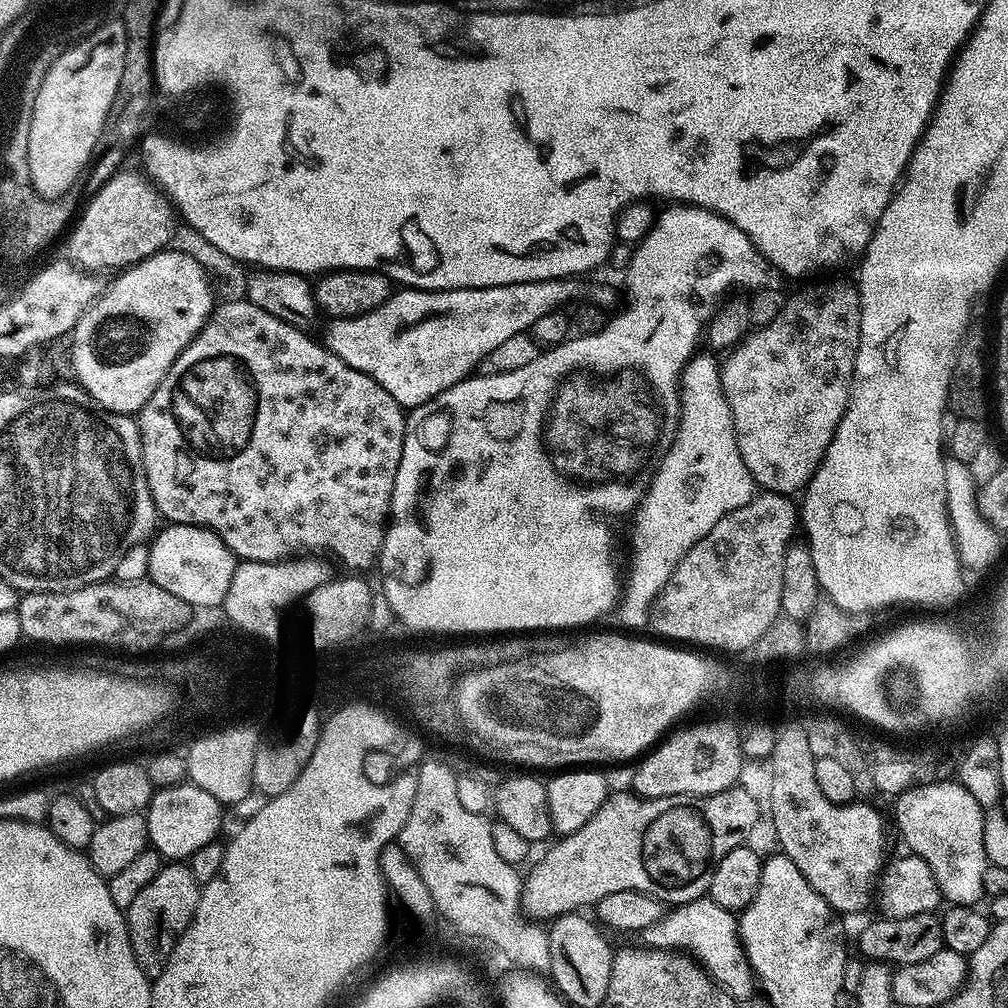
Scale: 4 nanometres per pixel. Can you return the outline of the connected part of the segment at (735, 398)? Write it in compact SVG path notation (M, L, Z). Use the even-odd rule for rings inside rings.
M816 284L813 288L804 288L801 292L789 295L782 306L782 314L774 322L749 331L748 335L734 348L722 362L720 377L722 388L730 402L730 414L734 418L734 434L738 438L738 450L753 480L765 492L796 494L807 485L808 479L815 474L816 467L824 457L824 451L836 433L838 422L848 408L848 397L852 394L852 377L856 374L856 355L860 345L860 293L857 285L852 284Z

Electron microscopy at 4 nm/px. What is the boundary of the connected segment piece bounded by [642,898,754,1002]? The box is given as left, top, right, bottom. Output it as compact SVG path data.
M707 898L673 907L663 916L664 913L644 929L643 943L649 949L675 950L687 954L712 977L715 984L720 985L737 1002L744 1002L748 991L754 988L754 980L750 975L748 959L744 957L744 948L740 945L737 917Z

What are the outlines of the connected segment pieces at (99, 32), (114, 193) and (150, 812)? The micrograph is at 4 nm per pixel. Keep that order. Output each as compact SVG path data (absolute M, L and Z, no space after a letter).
M113 18L107 23L101 25L100 28L85 37L83 40L77 41L75 44L69 45L64 53L50 66L49 72L42 78L41 89L38 90L38 96L34 101L33 118L30 121L29 136L29 168L30 178L32 179L33 188L42 196L51 198L67 197L67 192L71 190L76 179L83 172L84 167L88 164L88 159L93 159L95 144L99 141L99 136L103 132L103 124L106 122L107 115L110 114L112 103L114 102L114 94L118 94L118 82L122 82L122 66L126 62L126 30L124 29L123 19Z
M120 172L110 177L85 206L76 229L71 229L66 240L67 259L77 268L92 274L107 268L123 270L169 247L173 213L157 189L137 172Z
M181 782L171 784L169 788L156 788L146 809L151 847L169 861L187 861L195 852L202 850L202 846L221 835L220 812L222 805L197 784Z

